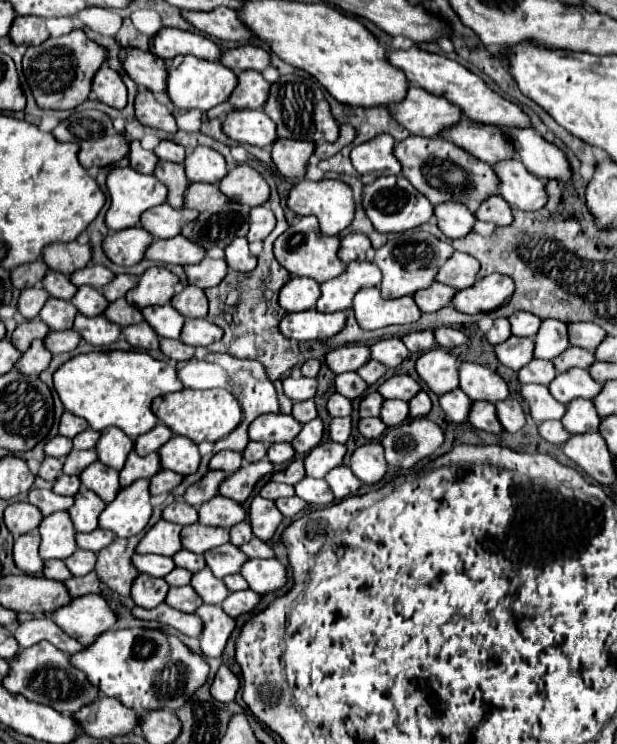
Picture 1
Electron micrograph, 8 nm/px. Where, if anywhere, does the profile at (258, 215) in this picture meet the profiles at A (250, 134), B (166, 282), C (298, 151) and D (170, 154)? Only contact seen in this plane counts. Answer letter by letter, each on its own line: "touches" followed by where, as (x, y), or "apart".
A: apart
B: apart
C: apart
D: apart

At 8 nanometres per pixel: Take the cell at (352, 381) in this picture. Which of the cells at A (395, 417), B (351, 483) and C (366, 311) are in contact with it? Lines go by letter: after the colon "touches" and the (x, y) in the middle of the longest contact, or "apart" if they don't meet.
A: apart
B: apart
C: apart

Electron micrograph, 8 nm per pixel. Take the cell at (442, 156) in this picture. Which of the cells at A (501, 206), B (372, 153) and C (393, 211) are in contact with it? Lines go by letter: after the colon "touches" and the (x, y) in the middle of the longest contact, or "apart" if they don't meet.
A: touches (486, 200)
B: touches (397, 158)
C: touches (418, 190)

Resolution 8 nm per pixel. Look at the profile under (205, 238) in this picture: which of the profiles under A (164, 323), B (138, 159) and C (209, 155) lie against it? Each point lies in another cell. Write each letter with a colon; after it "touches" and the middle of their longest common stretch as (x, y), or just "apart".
A: apart
B: apart
C: touches (204, 182)

